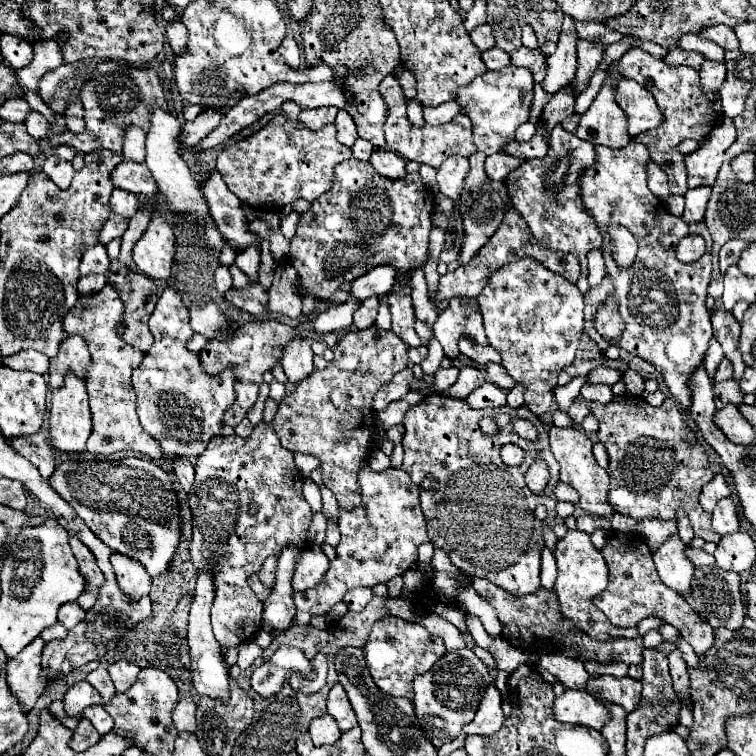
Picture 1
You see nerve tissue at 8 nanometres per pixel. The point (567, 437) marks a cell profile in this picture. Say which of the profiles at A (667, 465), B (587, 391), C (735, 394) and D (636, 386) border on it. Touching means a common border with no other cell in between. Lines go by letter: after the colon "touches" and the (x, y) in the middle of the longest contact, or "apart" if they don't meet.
A: touches (608, 492)
B: apart
C: apart
D: apart

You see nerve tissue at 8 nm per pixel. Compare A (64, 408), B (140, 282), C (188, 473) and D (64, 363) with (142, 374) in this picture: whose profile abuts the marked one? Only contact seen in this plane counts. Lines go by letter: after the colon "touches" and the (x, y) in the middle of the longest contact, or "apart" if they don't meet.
A: apart
B: touches (149, 327)
C: touches (179, 456)
D: apart

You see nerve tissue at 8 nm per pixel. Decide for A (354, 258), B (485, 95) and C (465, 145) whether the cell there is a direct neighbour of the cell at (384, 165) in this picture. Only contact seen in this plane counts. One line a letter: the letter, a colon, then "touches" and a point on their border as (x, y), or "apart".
A: touches (383, 175)
B: apart
C: touches (397, 154)

